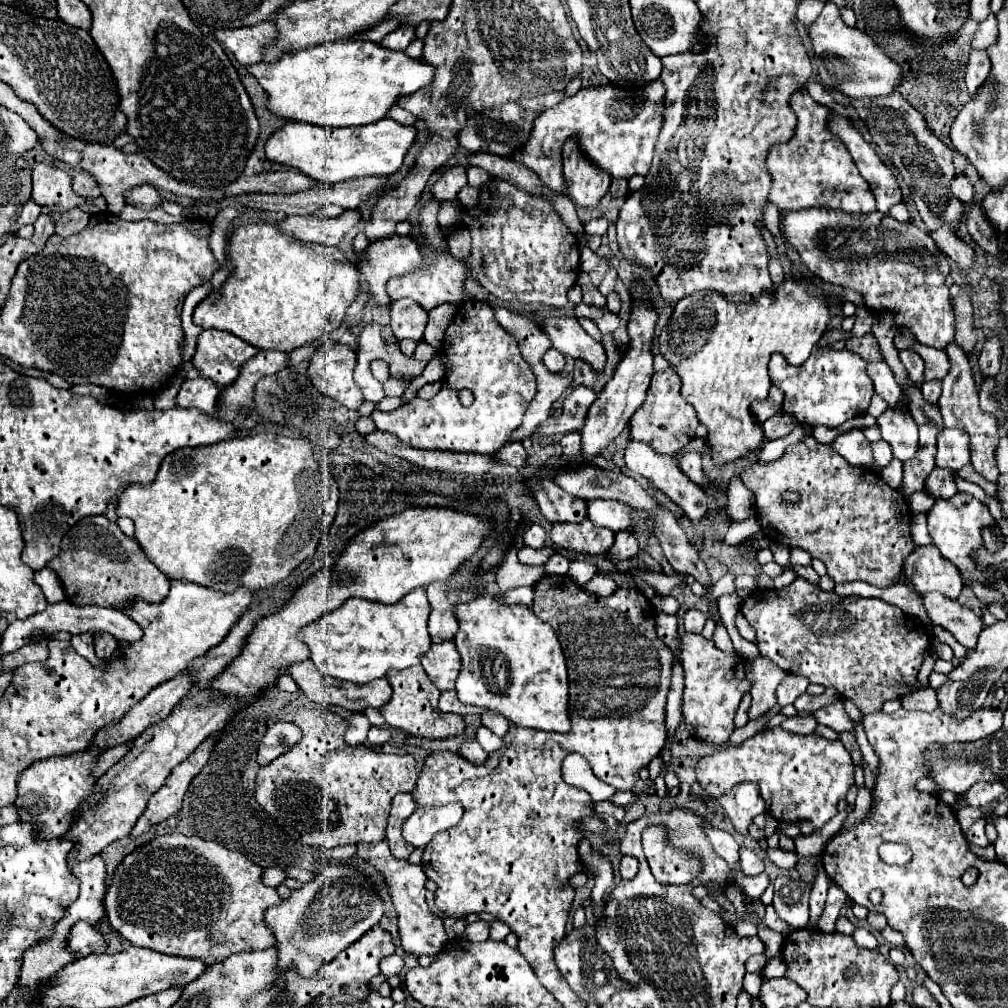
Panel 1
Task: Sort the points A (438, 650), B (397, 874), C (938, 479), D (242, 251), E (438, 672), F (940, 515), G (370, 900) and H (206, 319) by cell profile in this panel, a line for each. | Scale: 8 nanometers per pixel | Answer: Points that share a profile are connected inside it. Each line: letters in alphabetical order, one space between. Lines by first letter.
A E
B
C
D H
F
G

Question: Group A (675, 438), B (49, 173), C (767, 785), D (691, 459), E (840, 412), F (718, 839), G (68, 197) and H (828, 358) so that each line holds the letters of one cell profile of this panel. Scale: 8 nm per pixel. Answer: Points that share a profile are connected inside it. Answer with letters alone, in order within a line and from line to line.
A
B G
C
D
E H
F

